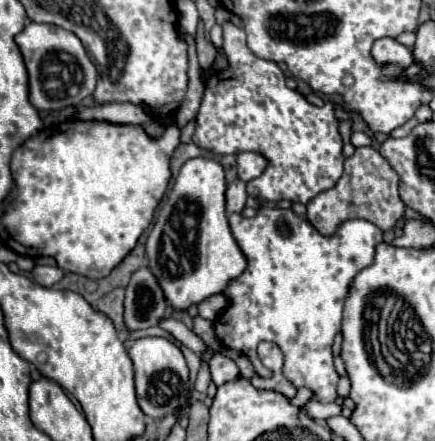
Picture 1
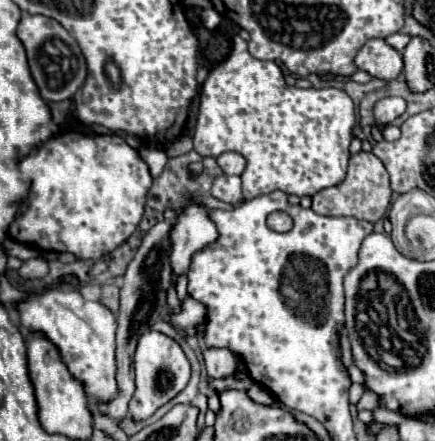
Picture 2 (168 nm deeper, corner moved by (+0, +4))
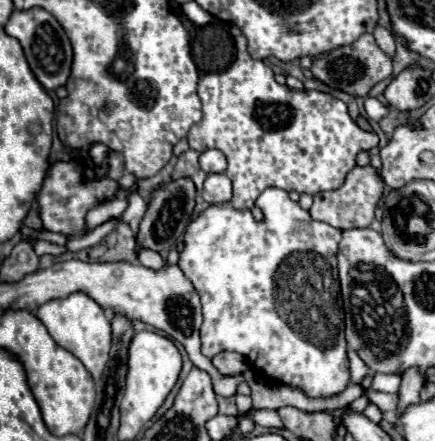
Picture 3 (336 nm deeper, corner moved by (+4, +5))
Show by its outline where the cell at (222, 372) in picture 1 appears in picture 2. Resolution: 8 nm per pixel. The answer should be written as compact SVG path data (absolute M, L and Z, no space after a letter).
M202 348L202 356L212 378L224 378L236 372L236 358L226 348Z

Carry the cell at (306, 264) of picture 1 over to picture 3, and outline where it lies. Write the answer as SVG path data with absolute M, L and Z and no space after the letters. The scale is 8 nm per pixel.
M276 187L262 191L256 199L256 207L264 213L262 221L256 221L248 209L238 211L228 203L210 205L184 233L186 247L180 253L180 267L202 299L202 353L212 359L220 351L238 351L262 379L298 387L308 397L336 395L350 383L344 309L336 271L336 253L342 231L328 223L314 221L286 191Z

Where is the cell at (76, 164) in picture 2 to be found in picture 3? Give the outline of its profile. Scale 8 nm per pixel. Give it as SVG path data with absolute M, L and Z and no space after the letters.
M108 153L108 159L106 159L106 165L98 167L96 171L86 171L88 175L88 183L82 181L84 173L82 169L76 165L76 163L56 163L54 167L50 167L46 179L44 179L44 185L38 193L38 205L40 205L40 211L42 211L42 221L44 221L44 229L48 231L56 231L56 233L66 233L70 237L78 237L84 233L84 215L88 213L88 209L92 209L98 201L106 199L106 197L112 197L116 191L118 191L118 185L116 181L104 177L108 167L120 167L120 155L116 153Z

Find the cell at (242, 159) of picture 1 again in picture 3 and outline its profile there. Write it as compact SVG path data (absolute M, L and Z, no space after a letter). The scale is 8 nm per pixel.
M208 149L200 153L200 167L206 173L222 173L226 169L226 157L218 149Z

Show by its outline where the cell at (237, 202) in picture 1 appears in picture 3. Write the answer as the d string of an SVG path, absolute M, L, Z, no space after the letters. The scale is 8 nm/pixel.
M210 173L204 181L202 199L216 205L216 203L228 203L232 199L232 183L224 173Z

